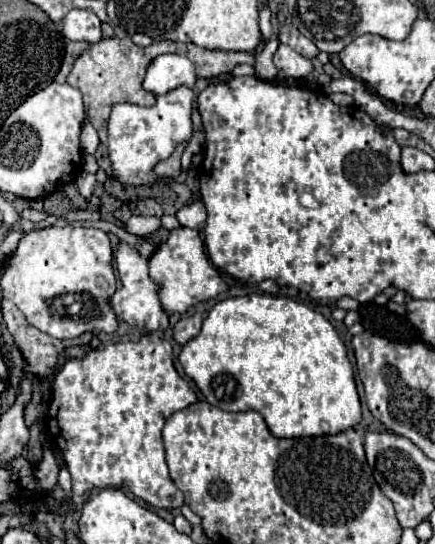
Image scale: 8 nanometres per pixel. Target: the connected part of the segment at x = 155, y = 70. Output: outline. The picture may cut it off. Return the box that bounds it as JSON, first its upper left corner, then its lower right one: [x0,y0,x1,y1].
[144,53,196,95]

